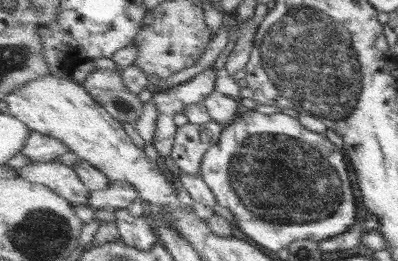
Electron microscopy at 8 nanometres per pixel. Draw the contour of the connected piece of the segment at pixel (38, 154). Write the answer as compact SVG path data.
M33 132L21 153L34 163L42 163L57 160L59 156L70 151L71 148L59 138L54 138L51 134Z

